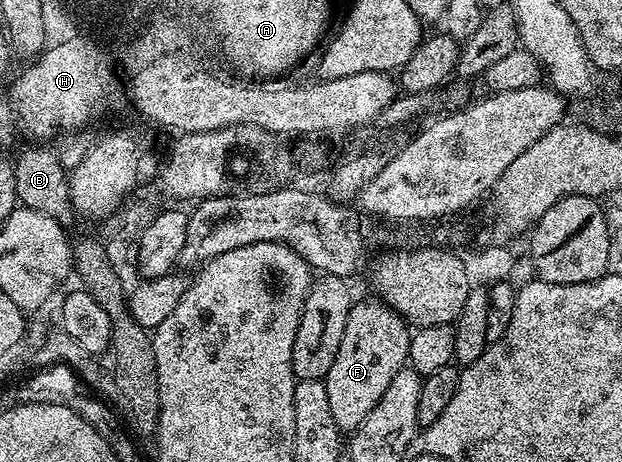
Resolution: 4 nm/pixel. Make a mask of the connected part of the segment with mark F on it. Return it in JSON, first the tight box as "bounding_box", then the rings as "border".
{"bounding_box":[323,297,413,433],"border":[[[378,297],[352,302],[351,316],[345,325],[345,337],[341,337],[341,349],[329,365],[327,378],[323,380],[325,393],[329,395],[329,410],[340,432],[351,433],[373,413],[373,405],[381,401],[389,381],[408,362],[407,354],[413,334],[412,328],[399,312]]]}

